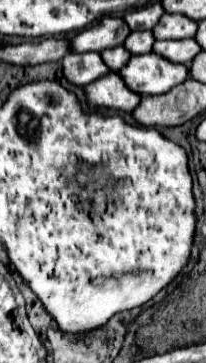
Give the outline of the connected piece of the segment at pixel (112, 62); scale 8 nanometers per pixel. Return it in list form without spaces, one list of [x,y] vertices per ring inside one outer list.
[[[123,47],[105,49],[105,51],[101,51],[99,55],[103,57],[105,65],[107,65],[111,71],[119,71],[119,69],[127,63],[127,57],[131,57],[131,55],[127,53],[127,49],[123,49]]]

